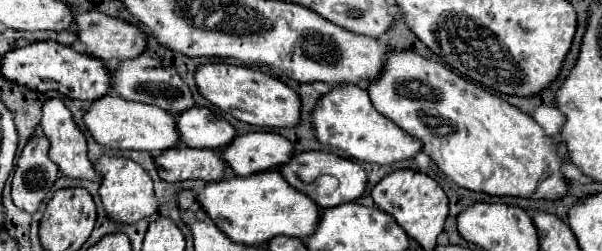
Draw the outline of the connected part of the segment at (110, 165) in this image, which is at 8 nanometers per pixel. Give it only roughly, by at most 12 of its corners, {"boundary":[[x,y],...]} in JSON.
{"boundary":[[103,156],[99,194],[117,224],[157,212],[149,174],[127,158]]}

